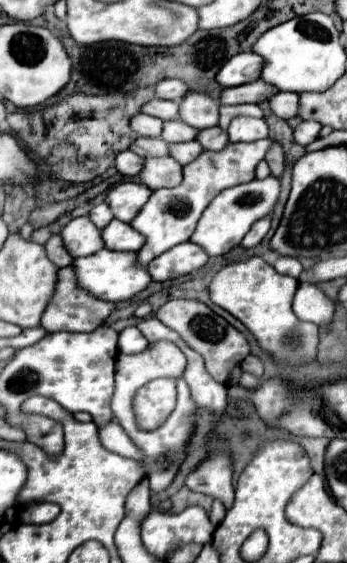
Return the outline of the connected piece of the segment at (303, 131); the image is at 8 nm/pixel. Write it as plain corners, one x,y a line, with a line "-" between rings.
301,121
301,123
293,129
293,139
295,139
299,145
307,145
307,143
311,143
311,141
317,139
319,129
321,129
321,125
319,125
317,121

